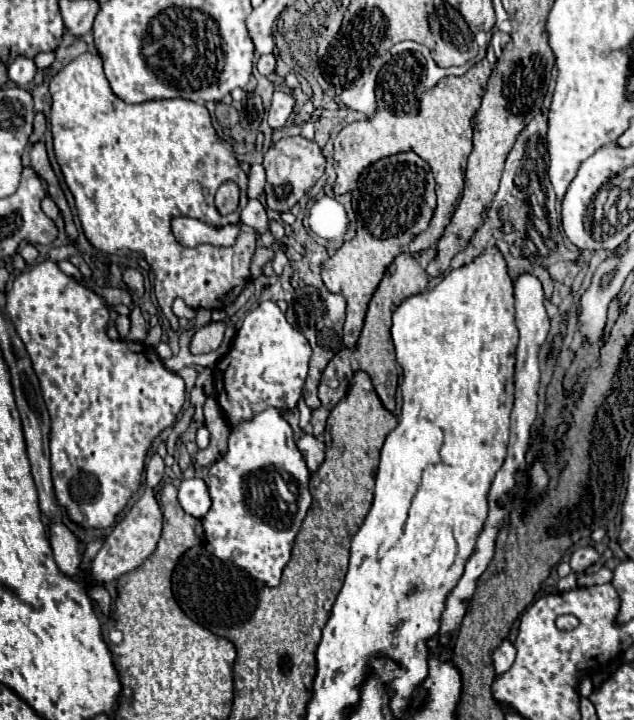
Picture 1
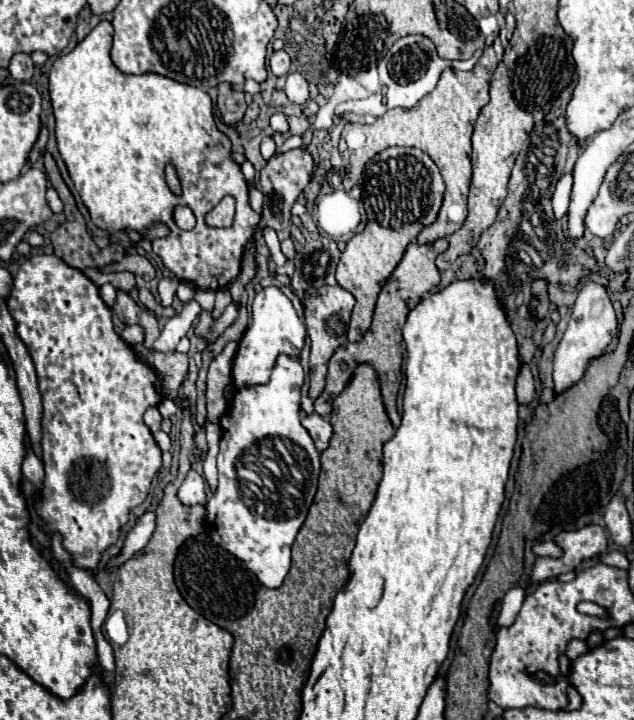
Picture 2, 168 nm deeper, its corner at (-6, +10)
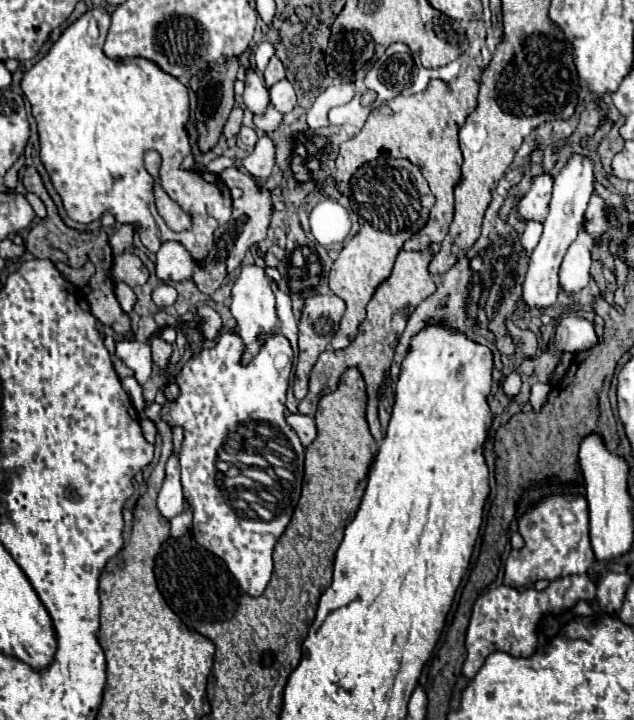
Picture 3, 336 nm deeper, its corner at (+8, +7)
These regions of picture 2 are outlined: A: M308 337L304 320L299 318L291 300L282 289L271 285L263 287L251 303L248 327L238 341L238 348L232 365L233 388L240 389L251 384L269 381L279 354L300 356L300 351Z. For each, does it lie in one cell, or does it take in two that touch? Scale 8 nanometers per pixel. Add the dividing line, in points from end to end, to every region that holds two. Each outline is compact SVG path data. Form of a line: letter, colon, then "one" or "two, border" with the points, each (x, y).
A: one

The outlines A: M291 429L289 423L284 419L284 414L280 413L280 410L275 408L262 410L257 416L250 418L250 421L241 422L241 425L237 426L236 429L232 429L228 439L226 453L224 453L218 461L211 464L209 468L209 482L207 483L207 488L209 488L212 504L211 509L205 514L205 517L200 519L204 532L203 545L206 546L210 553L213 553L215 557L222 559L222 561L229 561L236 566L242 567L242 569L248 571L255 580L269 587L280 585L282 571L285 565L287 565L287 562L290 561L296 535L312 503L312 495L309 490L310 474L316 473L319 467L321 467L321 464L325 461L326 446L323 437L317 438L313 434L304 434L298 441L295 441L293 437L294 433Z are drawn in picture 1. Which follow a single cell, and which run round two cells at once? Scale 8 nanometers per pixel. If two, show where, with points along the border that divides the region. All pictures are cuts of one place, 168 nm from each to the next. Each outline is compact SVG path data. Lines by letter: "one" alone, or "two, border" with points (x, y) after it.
A: two, border (296, 441), (296, 447), (304, 458), (310, 473)

